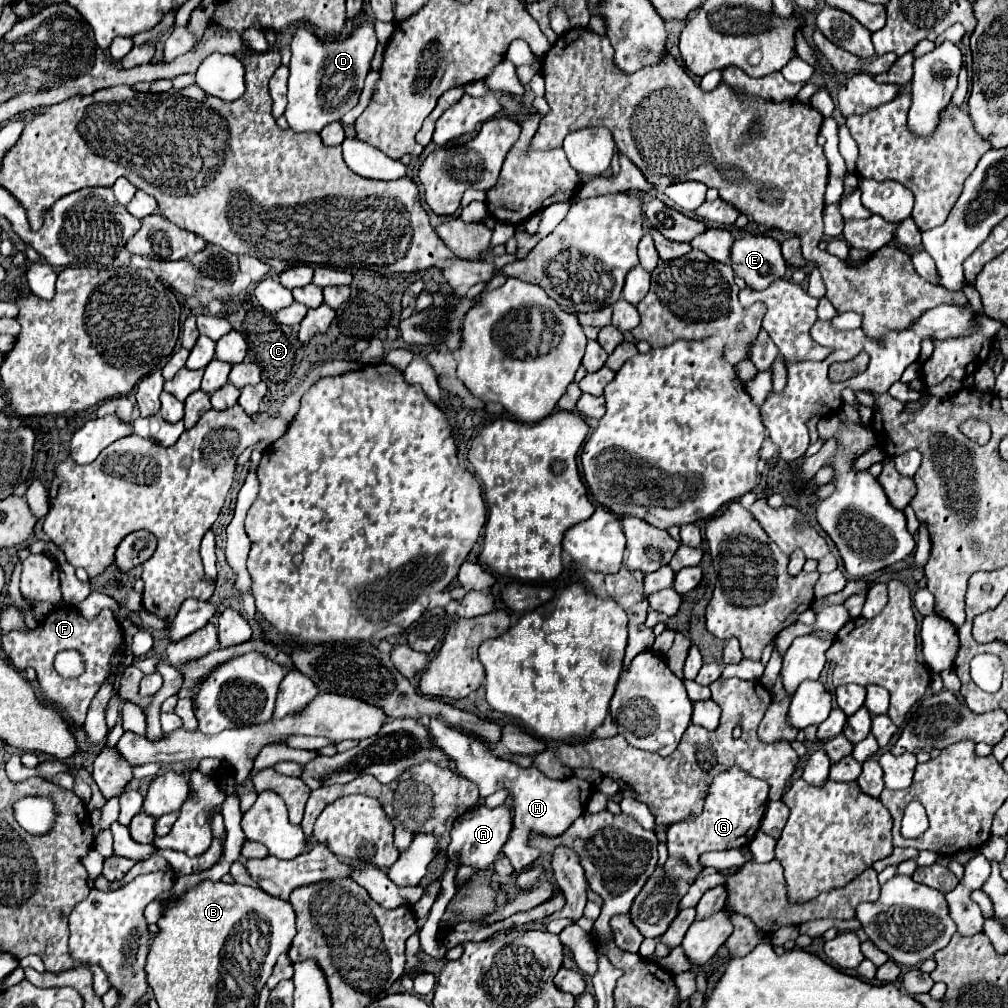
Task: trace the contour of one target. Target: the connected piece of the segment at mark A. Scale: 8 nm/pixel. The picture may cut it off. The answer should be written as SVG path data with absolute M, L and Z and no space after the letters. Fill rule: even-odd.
M480 802L472 810L466 810L466 814L456 818L454 828L450 832L452 842L448 846L448 856L454 856L456 852L460 852L458 864L468 864L468 866L474 866L476 870L484 870L496 860L498 852L502 850L502 846L510 834L510 828L512 828L510 806L502 804L496 808L488 808L484 802Z

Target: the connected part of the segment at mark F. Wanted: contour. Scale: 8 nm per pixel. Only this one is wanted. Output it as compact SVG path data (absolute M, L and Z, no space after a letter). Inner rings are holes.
M58 606L54 608L34 630L10 630L2 634L2 648L8 654L14 668L32 666L38 674L38 684L42 688L44 698L56 706L68 720L74 720L76 728L84 726L86 710L90 700L98 692L100 684L108 678L108 660L114 650L122 644L122 626L114 620L112 610L102 610L94 620L86 620L76 608ZM62 650L76 650L84 660L84 672L78 678L62 678L54 670L54 656Z

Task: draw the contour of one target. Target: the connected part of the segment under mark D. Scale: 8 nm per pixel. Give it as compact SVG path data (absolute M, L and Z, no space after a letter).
M362 22L346 40L320 40L312 30L296 24L290 38L290 78L288 106L284 116L296 132L320 132L326 124L340 120L358 104L364 88L364 78L370 72L370 62L378 46L374 24Z

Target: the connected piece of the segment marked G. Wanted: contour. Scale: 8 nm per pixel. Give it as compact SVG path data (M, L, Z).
M730 766L712 780L702 814L684 822L676 822L668 828L668 860L664 866L656 866L654 874L648 878L630 908L630 920L644 938L660 938L668 930L668 924L672 924L672 920L680 912L678 904L682 896L688 892L688 886L696 880L696 876L704 870L704 866L700 866L700 856L704 852L740 848L752 842L760 828L766 802L768 784L746 774L738 766Z

